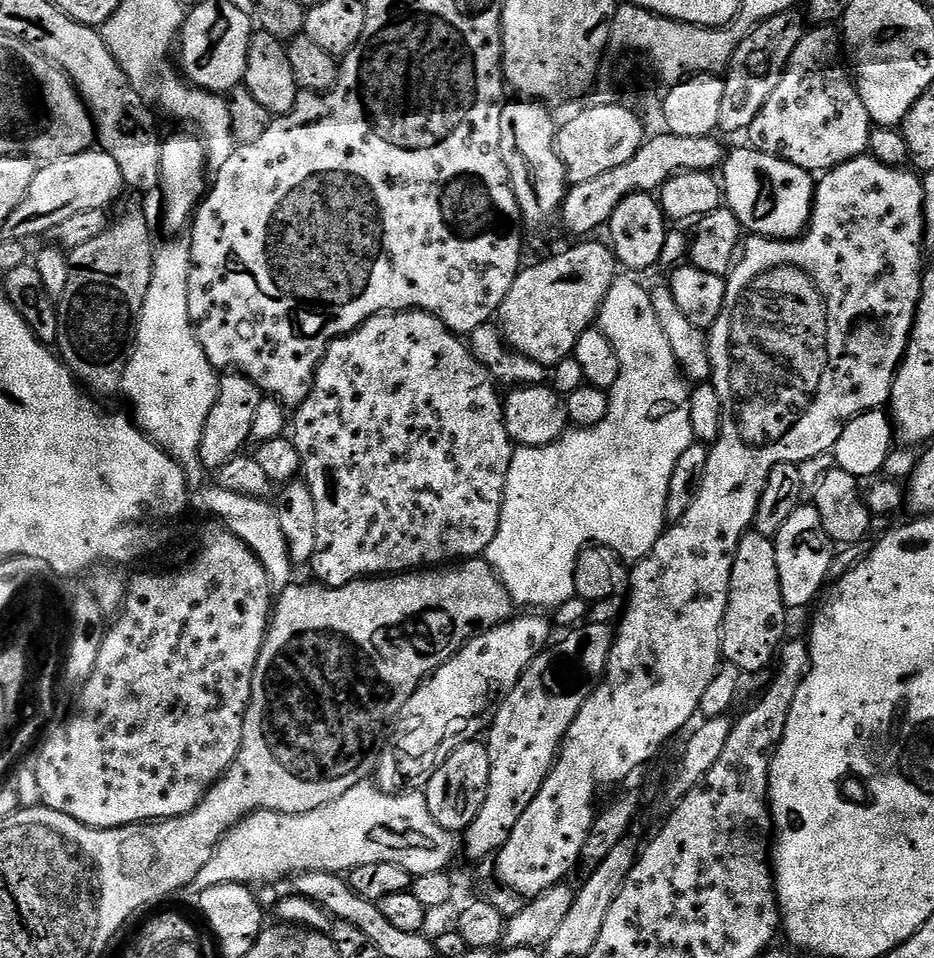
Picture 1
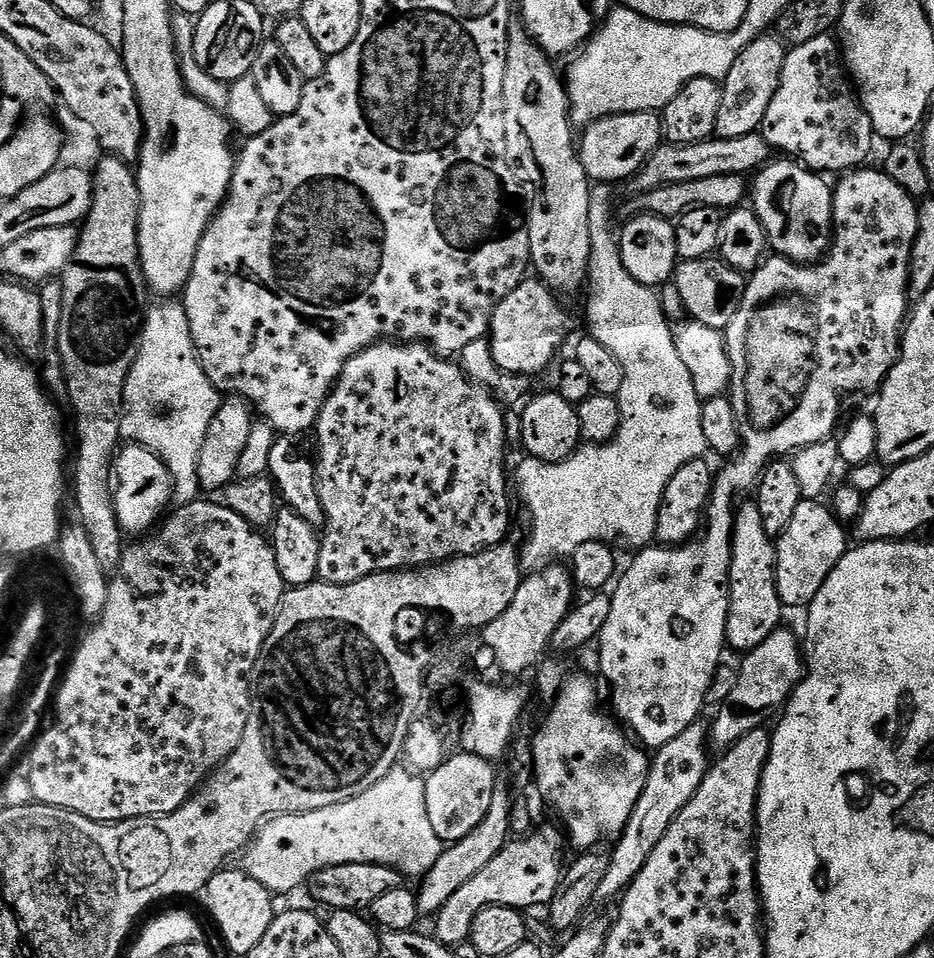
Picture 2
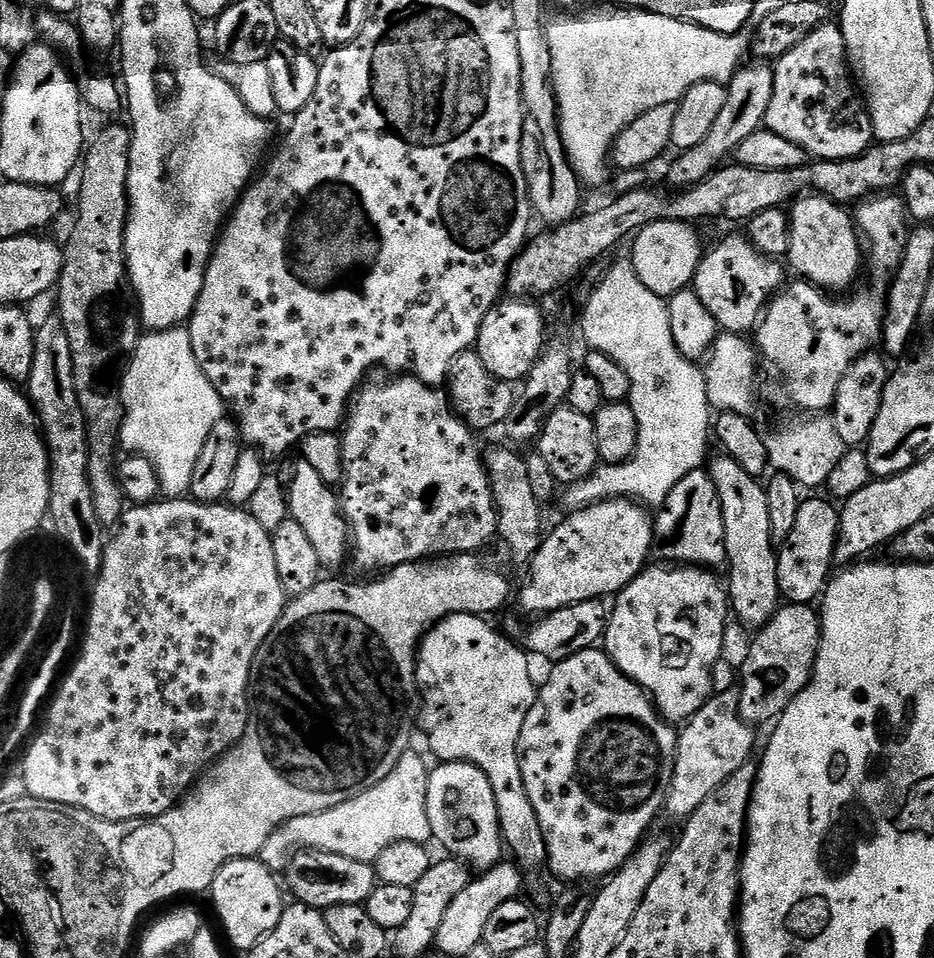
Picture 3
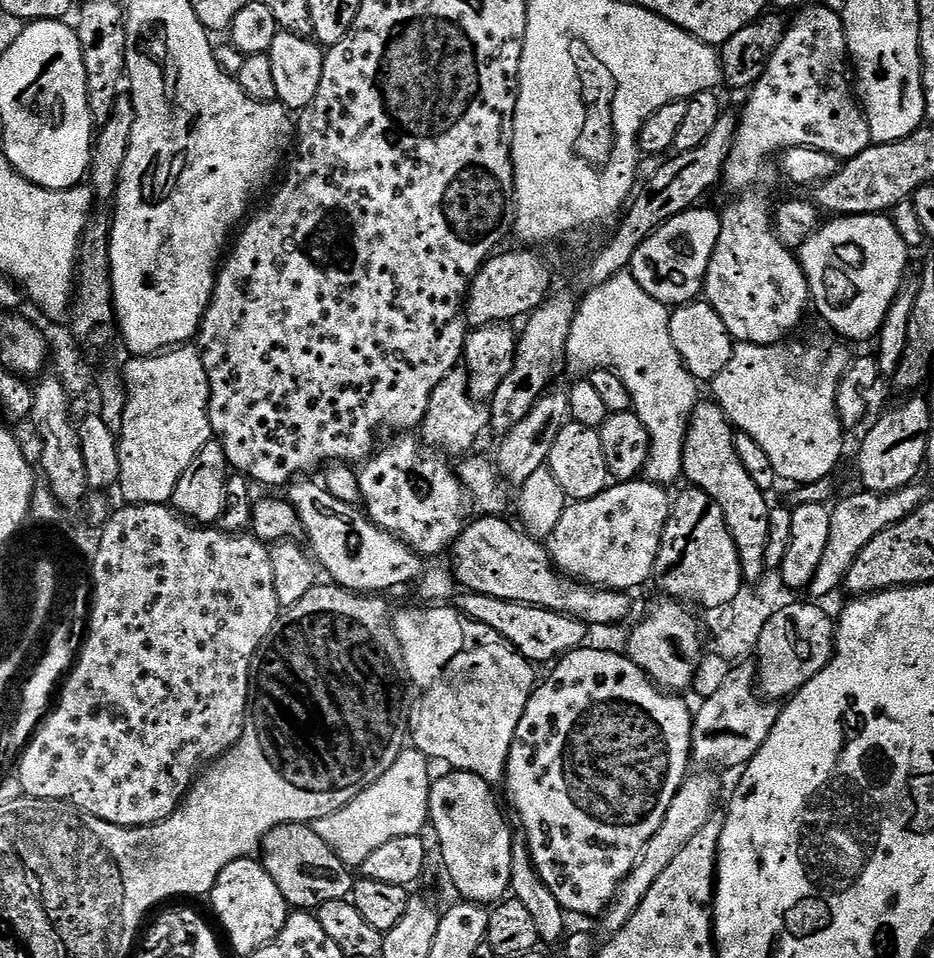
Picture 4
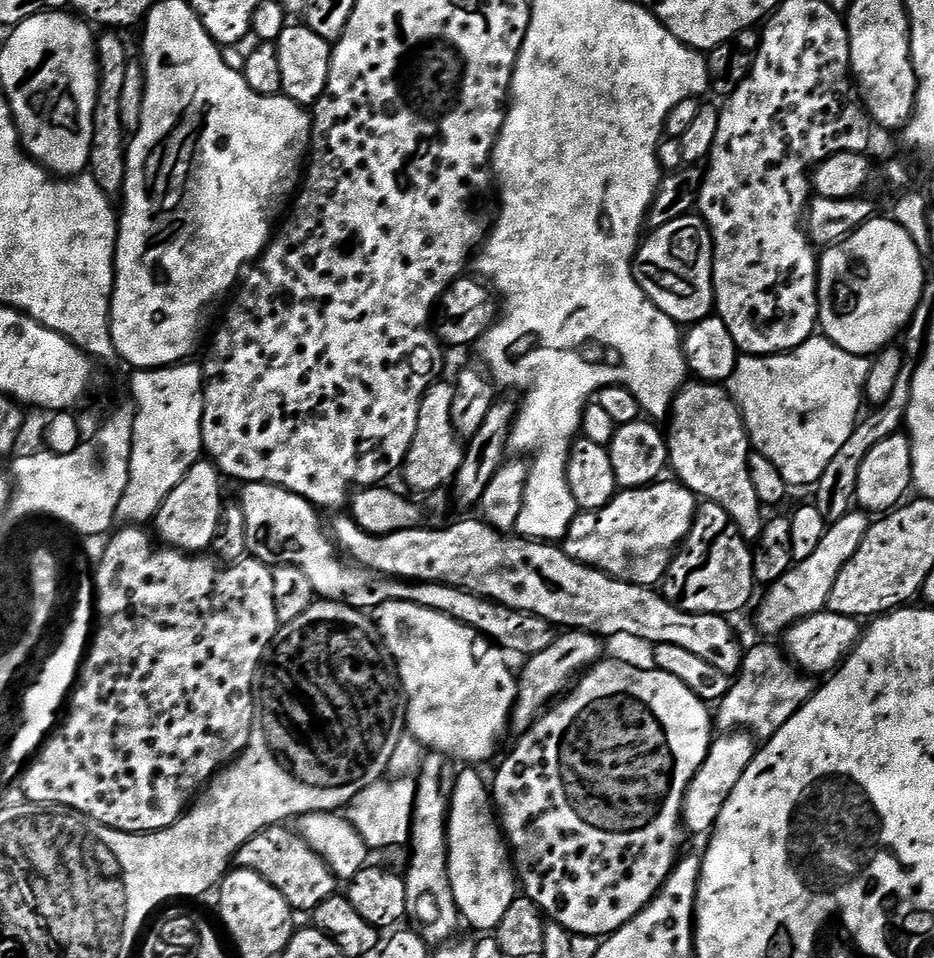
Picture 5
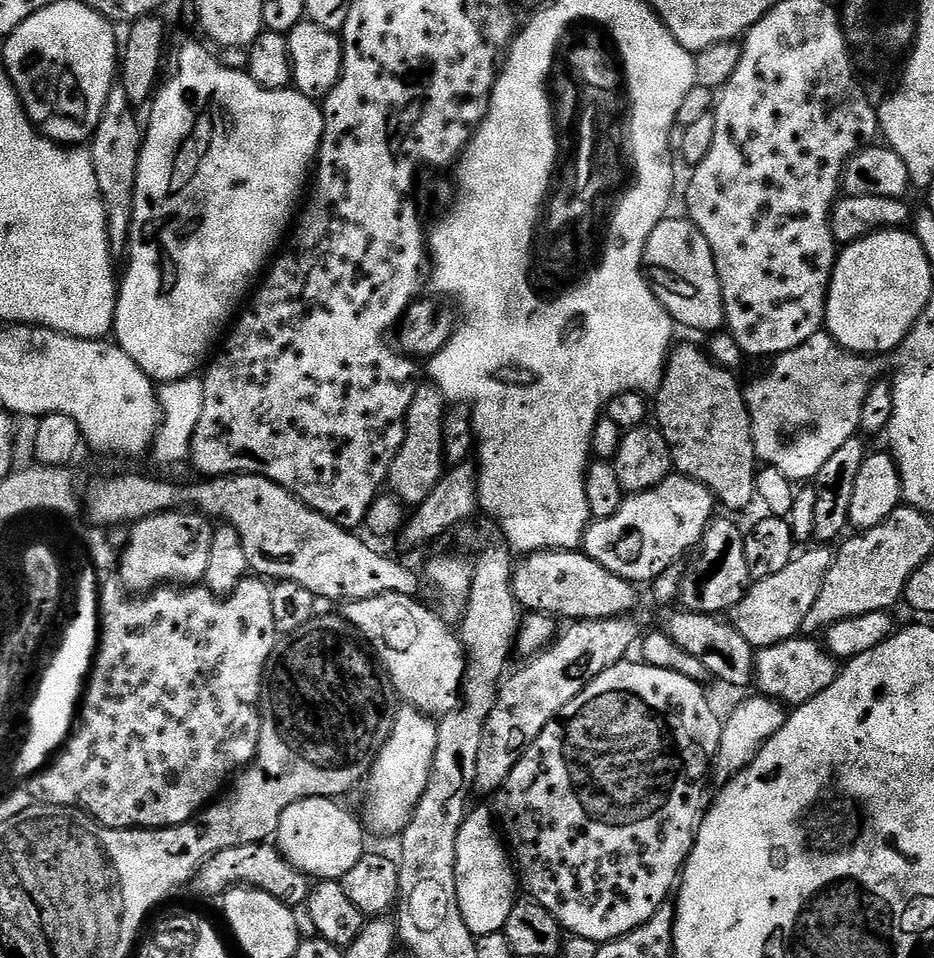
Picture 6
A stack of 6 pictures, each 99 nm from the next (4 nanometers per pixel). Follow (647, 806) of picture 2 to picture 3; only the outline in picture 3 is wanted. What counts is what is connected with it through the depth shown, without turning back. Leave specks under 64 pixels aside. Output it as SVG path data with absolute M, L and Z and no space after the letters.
M735 691L721 692L709 698L679 729L676 737L676 760L672 763L672 779L668 781L668 795L664 797L663 811L672 816L680 816L679 818L694 814L694 810L698 810L698 806L702 806L702 802L706 802L706 798L710 798L710 794L714 794L714 790L718 790L718 786L722 786L722 782L730 778L730 774L753 759L752 747L756 744L756 736L752 732L755 732L753 725L740 717Z

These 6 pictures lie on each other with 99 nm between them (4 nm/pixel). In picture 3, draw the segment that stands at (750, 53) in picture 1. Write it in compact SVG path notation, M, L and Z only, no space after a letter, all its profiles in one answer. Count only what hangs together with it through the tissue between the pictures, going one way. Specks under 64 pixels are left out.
M752 62L749 68L741 67L726 87L726 103L722 105L710 134L706 134L698 146L680 152L673 162L668 172L668 180L674 184L672 186L691 186L703 182L735 153L738 146L742 146L742 142L746 142L746 138L750 138L750 134L761 131L774 92L773 69L767 63Z

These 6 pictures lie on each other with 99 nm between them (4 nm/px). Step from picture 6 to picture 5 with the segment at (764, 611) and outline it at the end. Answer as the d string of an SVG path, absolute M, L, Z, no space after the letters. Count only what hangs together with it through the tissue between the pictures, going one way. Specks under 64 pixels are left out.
M853 510L838 518L838 522L827 525L824 529L822 542L814 549L810 558L793 563L792 569L778 582L767 585L764 601L756 612L756 628L765 632L765 637L776 638L788 629L791 624L796 624L802 618L813 616L816 612L825 611L828 607L830 590L834 590L834 582L838 574L842 574L842 566L854 558L854 550L862 546L862 538L868 533L870 523L869 513L863 510Z

